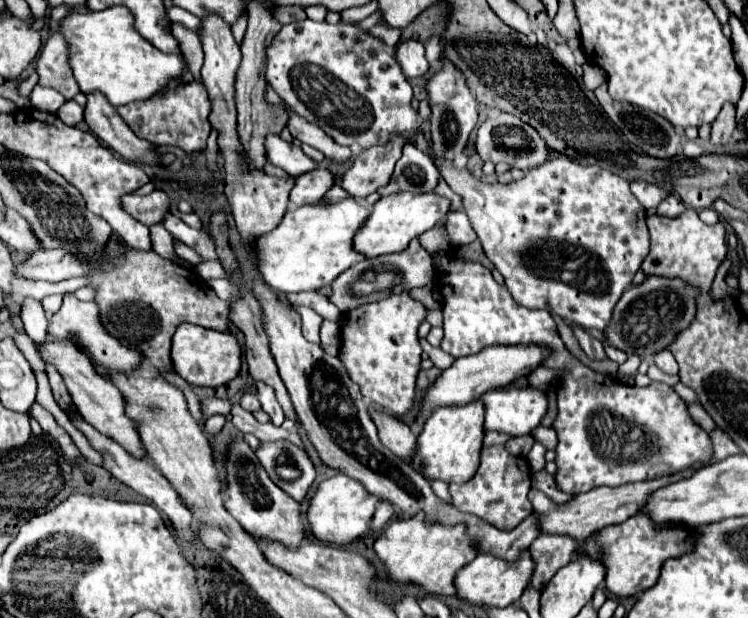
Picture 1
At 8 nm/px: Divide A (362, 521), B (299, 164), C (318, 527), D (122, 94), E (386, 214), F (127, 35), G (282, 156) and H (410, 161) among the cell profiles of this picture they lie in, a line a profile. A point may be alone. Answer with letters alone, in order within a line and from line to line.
A C
B G
D F
E
H

